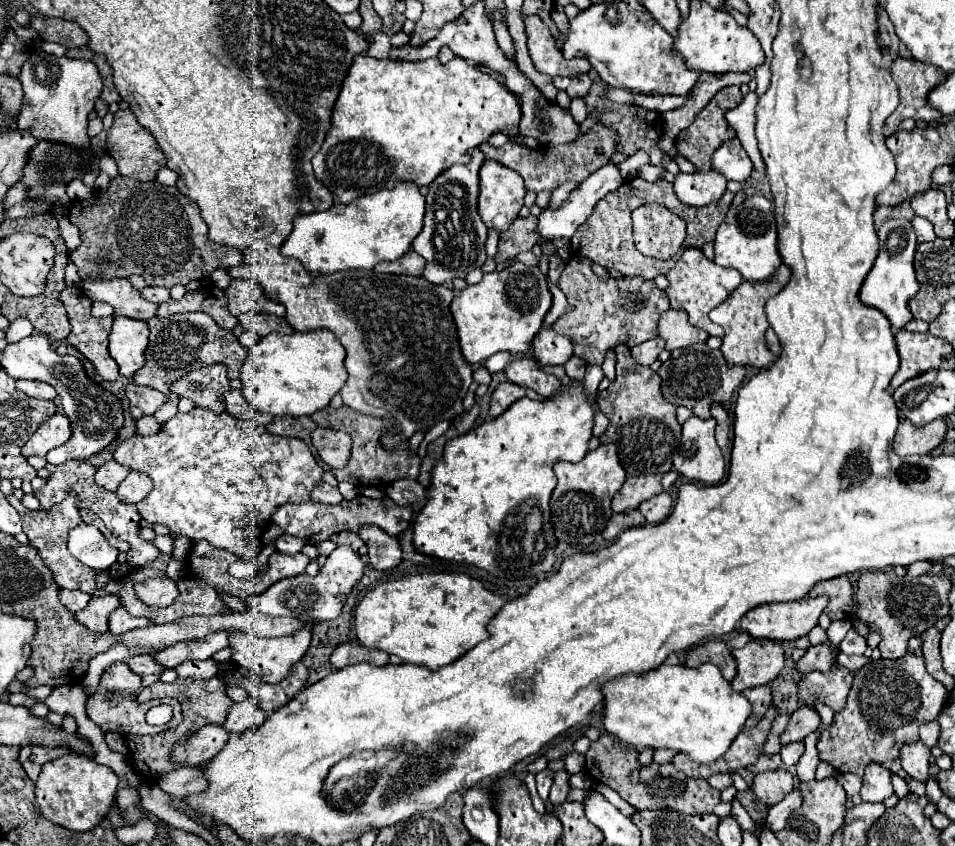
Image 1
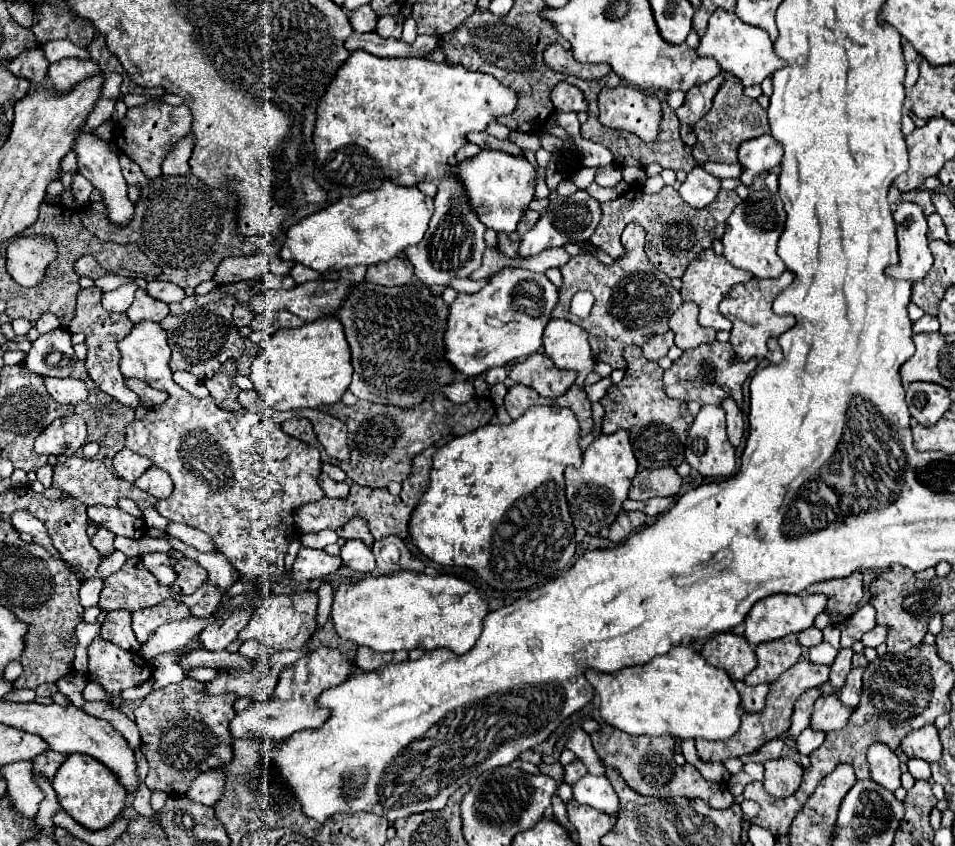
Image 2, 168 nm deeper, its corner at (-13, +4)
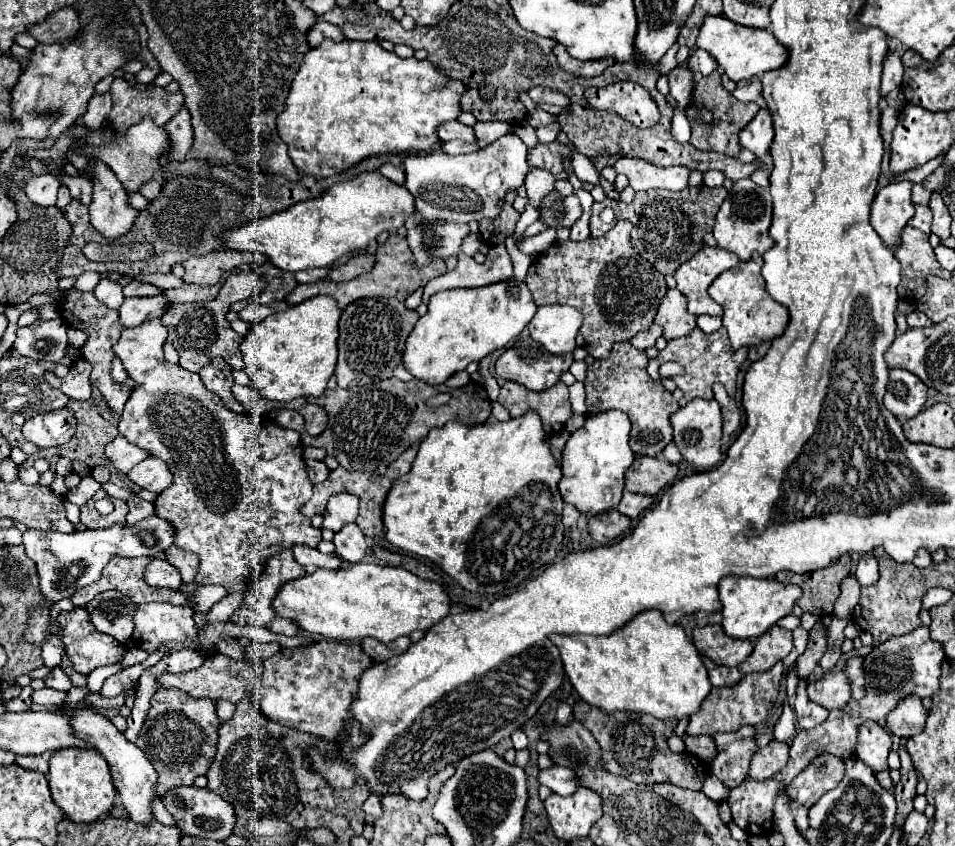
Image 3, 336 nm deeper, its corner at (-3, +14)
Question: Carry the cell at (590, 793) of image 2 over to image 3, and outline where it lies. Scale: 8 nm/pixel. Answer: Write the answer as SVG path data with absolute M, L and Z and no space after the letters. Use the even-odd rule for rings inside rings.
M551 766L551 768L541 770L539 782L543 786L551 788L559 796L571 796L579 788L579 780L577 780L575 772L571 768L563 768L563 766Z

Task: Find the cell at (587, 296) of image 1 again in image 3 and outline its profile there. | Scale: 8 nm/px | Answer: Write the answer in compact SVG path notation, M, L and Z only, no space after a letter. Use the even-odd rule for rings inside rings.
M619 220L603 238L551 244L531 264L527 274L527 286L537 306L569 304L583 314L577 346L585 348L597 360L607 358L615 342L631 340L637 332L647 330L661 298L669 290L663 274L635 254L629 240L631 228L629 220Z

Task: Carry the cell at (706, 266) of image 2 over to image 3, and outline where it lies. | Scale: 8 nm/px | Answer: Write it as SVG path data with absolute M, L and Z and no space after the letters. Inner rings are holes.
M701 246L701 250L691 260L683 262L683 266L675 270L677 288L687 296L691 314L723 316L721 306L709 298L707 288L721 272L735 268L737 264L739 264L739 258L735 258L735 254L731 254L729 250L723 250L717 246L715 248Z

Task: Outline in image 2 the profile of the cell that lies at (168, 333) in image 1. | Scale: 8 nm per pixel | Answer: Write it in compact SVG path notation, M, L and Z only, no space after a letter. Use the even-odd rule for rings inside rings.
M227 296L219 302L201 306L193 312L185 312L181 316L167 316L161 322L161 328L169 334L169 346L173 350L173 358L171 358L171 370L187 370L191 374L195 374L199 380L207 380L211 378L219 366L225 360L235 360L239 374L249 376L249 368L253 364L253 360L259 354L259 346L253 344L249 338L243 338L237 330L237 326L233 324L231 312L235 308L237 298L235 296Z

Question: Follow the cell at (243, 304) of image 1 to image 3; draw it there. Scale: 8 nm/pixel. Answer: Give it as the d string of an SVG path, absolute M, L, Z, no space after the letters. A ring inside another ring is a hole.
M391 234L387 238L385 244L379 244L379 250L377 250L377 264L371 272L367 274L361 274L359 278L353 278L353 280L347 280L347 282L333 282L333 280L317 280L313 284L299 284L287 298L285 302L289 306L295 306L307 298L313 298L313 296L319 296L319 294L327 294L331 298L337 300L339 308L343 310L343 306L347 306L349 302L353 302L355 298L383 298L383 296L397 296L401 300L405 300L413 290L425 286L431 278L437 278L445 272L445 262L433 262L431 266L425 266L425 268L419 268L411 262L411 250L407 246L407 240L401 238L399 234Z

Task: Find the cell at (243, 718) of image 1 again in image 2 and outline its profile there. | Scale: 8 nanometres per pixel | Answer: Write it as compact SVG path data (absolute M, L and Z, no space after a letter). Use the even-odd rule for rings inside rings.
M217 768L197 776L197 780L191 782L187 798L201 802L205 806L213 806L217 798L221 798L223 788L225 788L225 774L223 774L223 768Z

